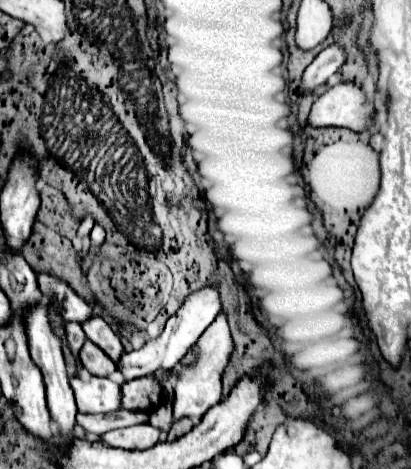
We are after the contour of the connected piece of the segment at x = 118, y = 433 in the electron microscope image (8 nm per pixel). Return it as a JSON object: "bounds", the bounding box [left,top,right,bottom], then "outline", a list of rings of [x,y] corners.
{"bounds":[102,423,160,451],"outline":[[[140,423],[130,429],[114,429],[114,431],[108,431],[102,435],[102,439],[110,447],[120,447],[120,449],[128,449],[128,451],[150,449],[152,445],[158,443],[158,437],[160,437],[160,429],[150,423]]]}

